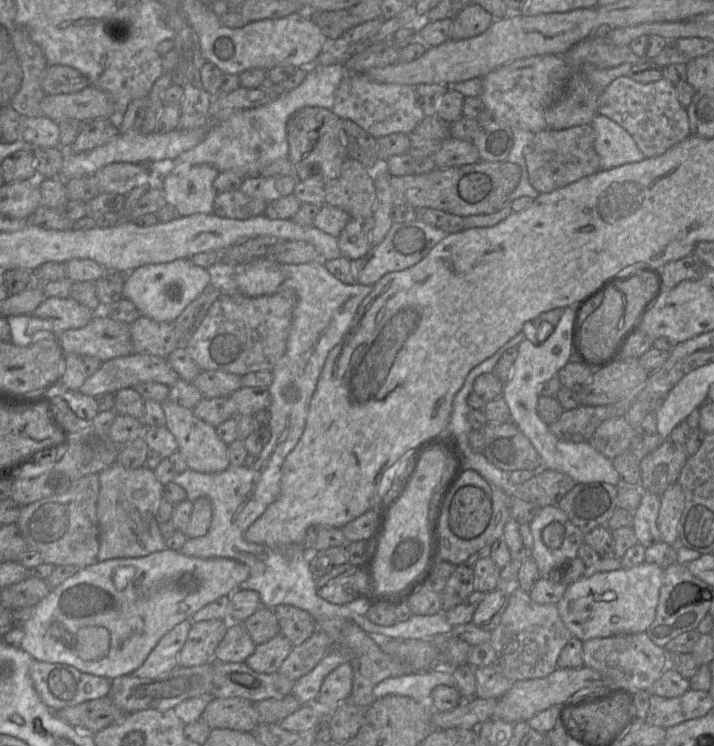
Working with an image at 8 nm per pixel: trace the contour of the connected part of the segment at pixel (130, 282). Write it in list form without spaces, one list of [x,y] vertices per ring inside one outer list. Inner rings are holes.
[[[178,259],[168,263],[144,265],[127,273],[123,297],[133,302],[143,316],[160,322],[174,322],[209,284],[210,275],[205,268],[193,264],[190,259]]]

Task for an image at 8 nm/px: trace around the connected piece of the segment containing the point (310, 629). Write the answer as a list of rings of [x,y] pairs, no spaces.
[[[278,605],[272,608],[280,627],[280,634],[290,640],[293,646],[305,642],[316,631],[314,617],[292,605]]]

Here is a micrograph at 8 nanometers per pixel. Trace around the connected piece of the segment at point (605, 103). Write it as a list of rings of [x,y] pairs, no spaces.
[[[619,77],[599,94],[597,112],[628,131],[645,157],[659,156],[690,135],[686,108],[679,102],[676,86],[666,78],[641,83]]]

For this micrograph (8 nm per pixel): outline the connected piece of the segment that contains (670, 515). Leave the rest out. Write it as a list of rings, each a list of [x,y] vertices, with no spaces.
[[[677,482],[660,496],[660,509],[657,527],[663,542],[669,545],[678,543],[678,524],[685,506],[685,495]]]

